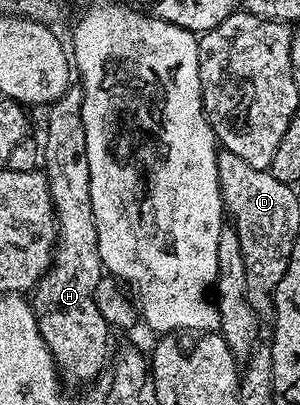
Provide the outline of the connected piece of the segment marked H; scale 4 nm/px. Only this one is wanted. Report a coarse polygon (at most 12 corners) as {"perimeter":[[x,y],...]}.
{"perimeter":[[80,87],[48,105],[57,247],[32,289],[60,379],[106,367],[111,329]]}

